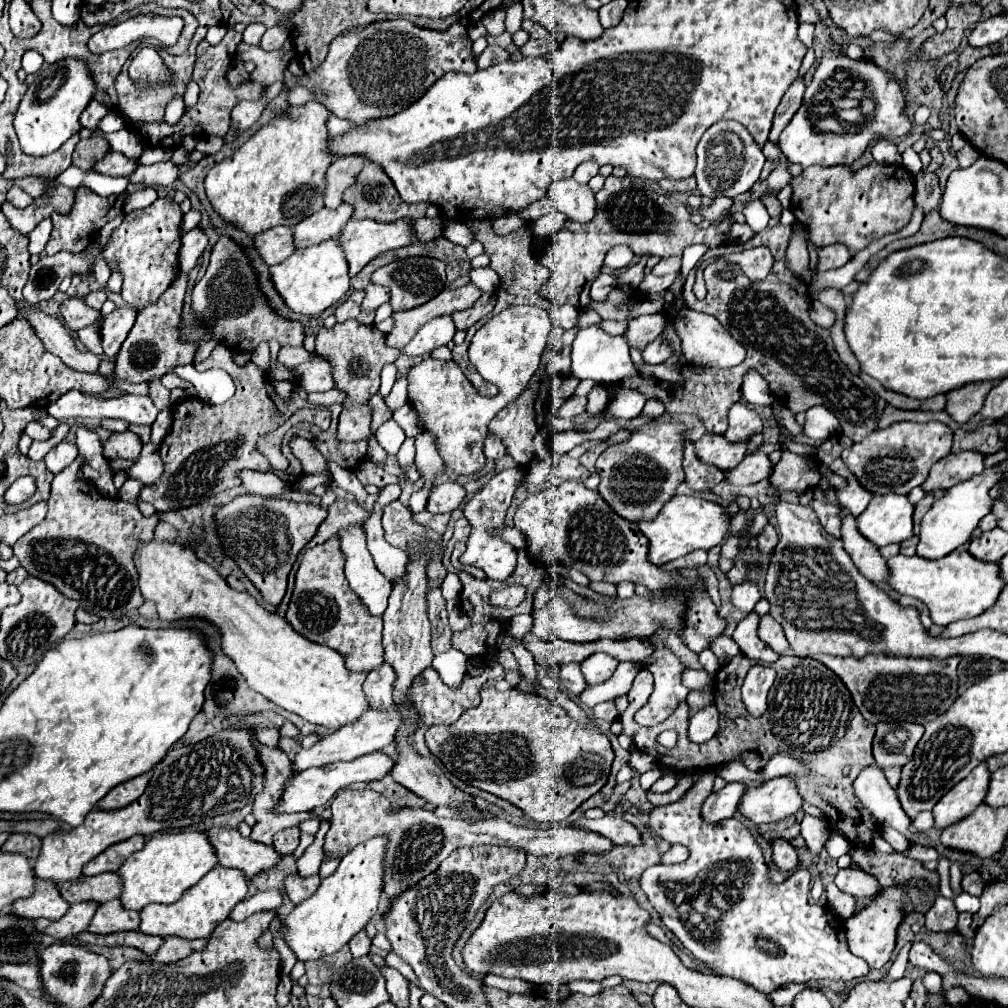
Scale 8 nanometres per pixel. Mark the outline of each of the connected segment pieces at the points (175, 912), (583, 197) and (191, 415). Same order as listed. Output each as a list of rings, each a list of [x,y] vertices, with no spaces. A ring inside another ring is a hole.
[[[216,866],[206,876],[202,876],[196,886],[188,888],[188,892],[184,892],[176,904],[148,904],[146,908],[142,908],[140,910],[142,922],[138,930],[148,936],[162,936],[162,938],[168,938],[168,936],[178,936],[186,940],[208,938],[212,930],[222,920],[228,918],[232,908],[246,898],[246,892],[248,892],[248,886],[246,886],[244,874]]]
[[[574,178],[554,180],[548,188],[548,198],[552,200],[556,210],[564,212],[576,222],[592,220],[592,216],[596,214],[594,192],[590,190],[590,186],[578,184]]]
[[[222,344],[212,350],[210,358],[196,364],[196,370],[210,368],[226,370],[236,384],[236,394],[222,406],[212,406],[198,398],[184,398],[182,402],[172,406],[172,430],[160,444],[164,472],[156,484],[148,484],[140,492],[140,498],[144,502],[150,502],[158,514],[188,508],[188,504],[200,504],[202,500],[208,500],[218,492],[240,486],[242,470],[274,472],[278,478],[286,480],[286,472],[272,470],[268,460],[256,450],[256,440],[262,434],[276,430],[296,410],[308,406],[302,386],[296,384],[292,400],[288,404],[282,402],[276,394],[268,394],[264,390],[264,380],[270,382],[270,378],[264,376],[258,366],[248,364],[248,368],[238,368],[232,360],[232,352]]]

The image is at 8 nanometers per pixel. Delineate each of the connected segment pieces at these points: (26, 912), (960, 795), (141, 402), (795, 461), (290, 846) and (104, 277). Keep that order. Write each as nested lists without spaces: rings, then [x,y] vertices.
[[[36,880],[34,894],[30,898],[22,898],[14,902],[12,908],[8,908],[8,914],[28,918],[28,920],[38,920],[38,918],[60,920],[66,910],[68,910],[68,904],[60,900],[60,892],[56,884],[48,880]]]
[[[986,762],[978,764],[964,780],[960,780],[948,794],[944,794],[932,808],[934,828],[944,830],[972,814],[982,804],[984,792],[988,792],[988,776],[990,772]]]
[[[66,392],[48,406],[48,414],[58,420],[68,418],[120,418],[130,424],[152,424],[158,408],[148,396],[124,394],[120,398],[92,398],[84,392]]]
[[[788,450],[782,452],[780,462],[774,466],[768,478],[768,482],[778,486],[780,490],[792,490],[796,494],[816,486],[816,480],[820,480],[820,472],[812,464],[812,460]]]
[[[286,828],[282,832],[278,832],[274,836],[274,844],[276,846],[284,846],[284,856],[292,854],[298,846],[298,838],[300,838],[300,830],[298,828]]]
[[[98,255],[95,263],[94,278],[98,282],[99,286],[103,288],[107,285],[111,272],[102,256]]]

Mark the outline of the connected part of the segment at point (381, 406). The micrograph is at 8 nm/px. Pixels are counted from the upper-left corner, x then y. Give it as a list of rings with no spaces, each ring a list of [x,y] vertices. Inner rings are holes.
[[[380,394],[374,396],[374,398],[370,400],[370,404],[374,406],[374,424],[376,424],[376,428],[378,428],[382,422],[386,422],[388,418],[392,418],[392,412],[388,410],[388,406],[384,404],[384,400],[382,400]]]

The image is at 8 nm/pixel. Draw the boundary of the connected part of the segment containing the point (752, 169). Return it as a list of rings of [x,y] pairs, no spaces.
[[[728,120],[716,122],[704,132],[702,140],[698,142],[698,164],[694,172],[694,178],[698,180],[698,190],[702,196],[708,198],[736,198],[738,194],[748,192],[758,182],[764,160],[766,158],[762,154],[762,148],[752,140],[744,126]]]

